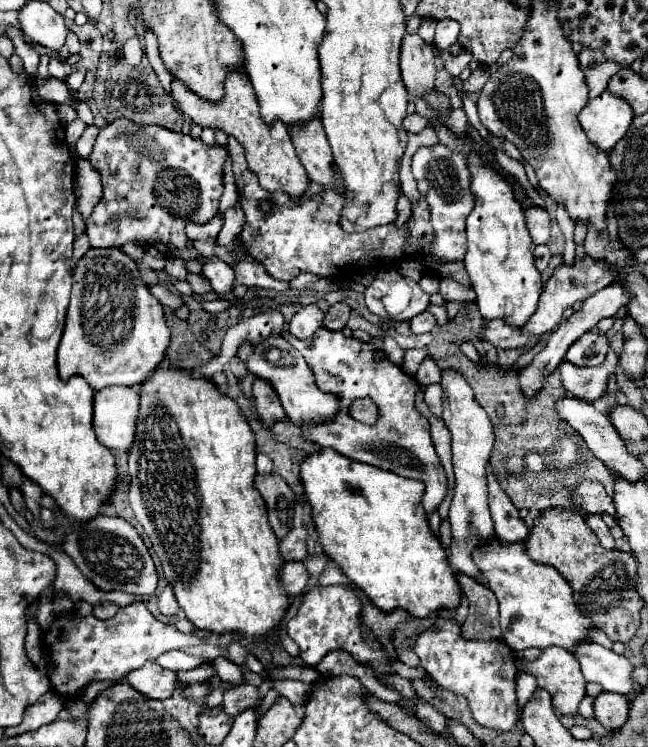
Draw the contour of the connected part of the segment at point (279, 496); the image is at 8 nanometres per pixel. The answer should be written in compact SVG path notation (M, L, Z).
M257 474L255 488L261 492L267 504L271 528L275 530L277 538L283 540L285 534L293 528L293 500L295 500L293 490L279 474L267 474L267 476Z

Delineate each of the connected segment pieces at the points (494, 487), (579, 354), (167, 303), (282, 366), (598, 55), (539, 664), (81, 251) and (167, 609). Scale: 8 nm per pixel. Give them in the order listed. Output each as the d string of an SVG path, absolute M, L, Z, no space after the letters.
M491 466L487 470L489 470L489 506L491 506L491 516L495 522L497 538L501 540L501 544L525 542L529 528L521 520L519 510L511 504L509 496L499 486L497 478L491 472Z
M587 332L569 350L565 360L575 366L599 366L609 350L609 340L605 334Z
M153 284L153 286L149 286L149 292L165 306L165 308L171 308L171 310L175 310L175 308L179 308L179 306L183 306L183 302L181 302L181 298L179 296L175 296L173 292L169 292L165 286L161 286L161 284Z
M271 336L267 340L261 340L259 344L253 344L253 354L249 356L249 360L245 364L247 364L249 374L253 374L255 378L261 378L261 380L267 380L273 386L273 390L277 392L277 396L283 404L285 414L289 416L289 420L295 426L329 422L335 418L337 406L339 406L337 396L325 394L315 386L313 374L311 374L309 366L305 364L303 356L299 356L299 352L283 336Z
M583 48L583 52L579 54L579 62L587 78L591 98L597 98L601 92L605 92L611 76L621 70L619 64L615 64L615 60L607 60L603 52L591 48Z
M557 646L541 650L539 658L535 658L533 662L525 662L523 654L517 654L517 668L523 670L523 672L533 674L537 678L539 686L551 694L553 706L561 714L567 714L567 716L575 716L577 714L577 706L579 706L579 702L585 696L585 678L581 674L579 662L575 660L573 654L569 654L569 652L565 652L563 648L557 648Z
M82 234L81 236L76 237L74 241L74 250L71 269L73 270L80 258L90 249L89 239L87 234Z
M171 584L159 594L159 610L165 616L173 616L173 614L179 612L179 606L177 606L177 600L175 600L175 594L173 594Z

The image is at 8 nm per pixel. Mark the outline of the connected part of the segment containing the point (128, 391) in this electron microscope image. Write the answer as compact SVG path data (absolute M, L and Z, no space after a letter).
M111 386L95 394L93 428L107 448L129 450L135 440L135 420L139 416L139 390L131 386Z

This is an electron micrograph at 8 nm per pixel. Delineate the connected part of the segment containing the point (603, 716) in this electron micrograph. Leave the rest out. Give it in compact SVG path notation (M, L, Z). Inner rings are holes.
M601 692L595 698L595 718L609 730L619 730L629 716L629 700L613 692Z

